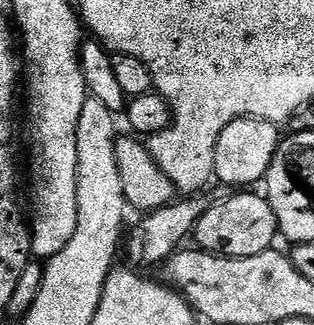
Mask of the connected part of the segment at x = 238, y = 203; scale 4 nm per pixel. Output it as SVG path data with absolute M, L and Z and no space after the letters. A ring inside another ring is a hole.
M232 193L229 199L221 203L213 202L196 222L195 246L201 251L209 251L211 255L221 255L227 259L258 257L258 253L273 250L275 243L272 242L278 239L274 209L263 194L252 194L256 193Z

